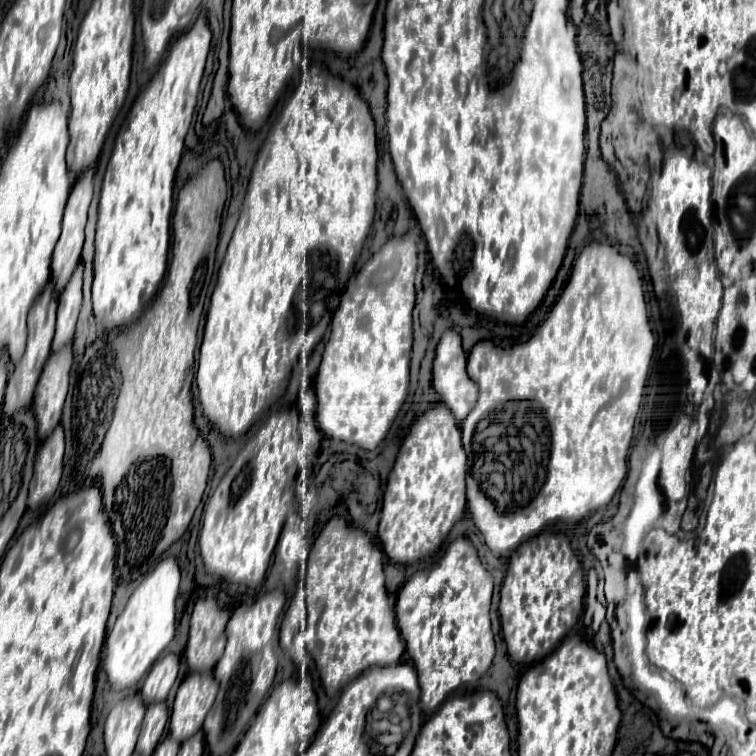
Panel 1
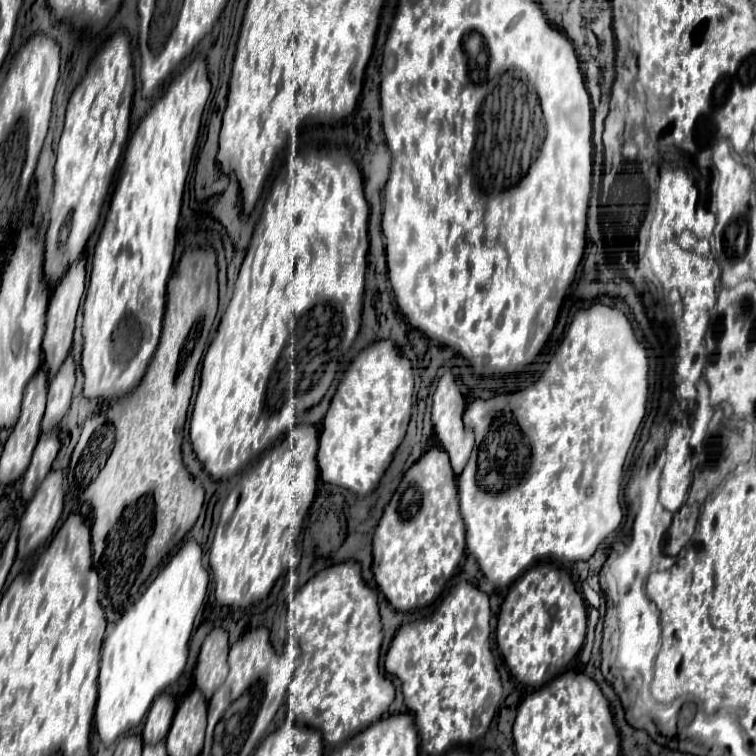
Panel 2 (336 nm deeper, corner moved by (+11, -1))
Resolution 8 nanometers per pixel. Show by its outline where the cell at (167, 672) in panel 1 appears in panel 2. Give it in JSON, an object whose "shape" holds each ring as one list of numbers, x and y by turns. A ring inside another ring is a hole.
{"shape":[[158,696,148,712,148,718,146,718,146,726,144,726,144,744,156,744,160,740,166,738,168,734,168,728,172,724,172,718,174,718,174,712,176,712,176,700,172,696]]}

